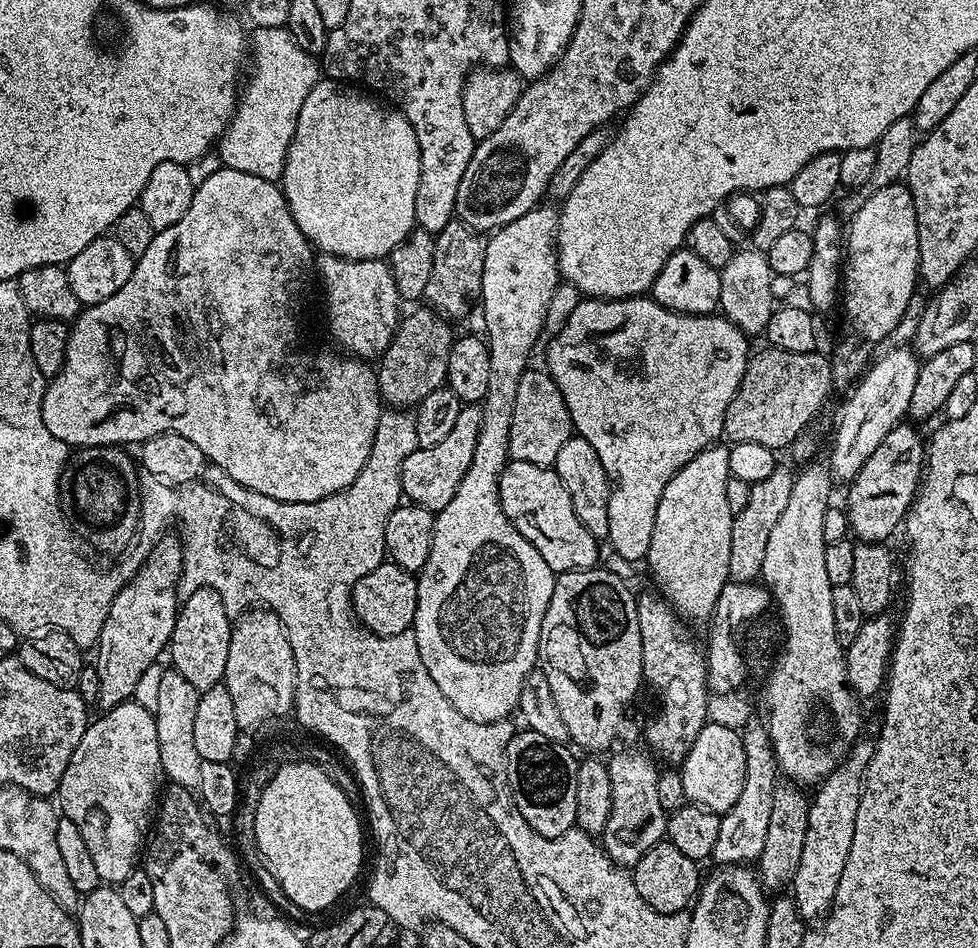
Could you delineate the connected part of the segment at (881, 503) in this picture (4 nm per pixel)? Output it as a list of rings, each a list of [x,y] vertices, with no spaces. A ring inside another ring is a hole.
[[[902,422],[890,430],[890,434],[882,438],[878,450],[866,458],[862,470],[858,470],[858,474],[847,485],[848,496],[852,499],[852,508],[847,509],[848,526],[857,541],[866,544],[888,542],[895,534],[896,527],[905,523],[926,471],[926,440],[911,426],[911,423]]]

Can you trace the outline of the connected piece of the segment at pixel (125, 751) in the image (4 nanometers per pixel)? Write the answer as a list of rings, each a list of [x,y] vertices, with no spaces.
[[[135,699],[127,700],[124,704],[107,709],[100,714],[104,716],[97,720],[95,717],[89,723],[88,729],[82,734],[82,742],[78,742],[66,766],[66,774],[62,774],[58,793],[58,808],[63,819],[78,826],[86,847],[90,849],[90,859],[98,869],[98,878],[108,886],[118,886],[122,878],[127,878],[137,868],[162,796],[160,783],[166,780],[162,758],[158,755],[158,726],[153,709],[149,705],[147,708],[144,704],[136,703]]]

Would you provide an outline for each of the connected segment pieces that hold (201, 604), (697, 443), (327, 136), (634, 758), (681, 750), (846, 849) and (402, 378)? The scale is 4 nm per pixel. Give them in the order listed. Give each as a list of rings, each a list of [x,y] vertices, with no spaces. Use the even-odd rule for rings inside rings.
[[[199,588],[183,597],[174,622],[174,634],[166,652],[169,657],[172,655],[171,667],[174,671],[182,674],[182,678],[186,678],[186,682],[190,682],[197,692],[202,693],[223,681],[233,623],[226,606],[222,606],[218,590]]]
[[[641,294],[625,300],[582,298],[574,307],[570,318],[566,319],[566,324],[552,338],[553,340],[548,344],[546,370],[558,386],[558,390],[566,402],[566,410],[570,410],[575,435],[586,438],[586,442],[590,442],[590,446],[594,446],[598,458],[602,458],[602,466],[606,466],[606,474],[612,484],[610,530],[607,543],[612,544],[613,550],[622,559],[643,561],[650,550],[650,538],[654,534],[654,514],[658,514],[658,502],[662,498],[662,490],[666,490],[666,482],[670,482],[670,478],[674,478],[678,474],[678,470],[682,470],[682,466],[686,466],[686,462],[690,462],[690,458],[694,458],[702,450],[713,447],[719,441],[716,439],[721,439],[724,436],[726,410],[742,382],[742,374],[746,374],[746,366],[750,359],[749,337],[745,336],[744,331],[738,326],[734,326],[734,322],[727,320],[723,314],[684,316],[680,312],[666,310],[656,300]]]
[[[322,78],[316,83],[314,90],[310,90],[306,102],[302,102],[302,110],[298,114],[298,126],[294,130],[294,138],[290,142],[288,156],[284,159],[282,191],[298,230],[302,230],[302,234],[306,237],[308,243],[319,249],[321,253],[332,254],[337,252],[344,260],[387,258],[394,250],[394,246],[398,246],[398,242],[402,242],[417,227],[416,215],[414,214],[414,198],[418,194],[420,147],[418,146],[416,131],[401,111],[384,102],[379,104],[375,99],[380,101],[375,95],[369,94],[359,87],[349,86],[339,80]]]
[[[647,751],[616,752],[607,757],[612,801],[610,802],[610,818],[606,818],[606,826],[602,833],[604,853],[616,863],[616,867],[625,870],[635,868],[636,864],[655,844],[665,839],[668,831],[668,813],[662,810],[658,802],[658,778],[661,769],[657,761]]]
[[[659,591],[640,592],[636,609],[638,610],[638,630],[642,634],[642,666],[644,667],[643,683],[648,684],[660,695],[660,713],[656,716],[656,721],[645,730],[644,736],[650,744],[651,753],[661,762],[666,762],[668,766],[678,766],[690,752],[690,747],[694,746],[694,741],[698,738],[704,725],[709,723],[708,716],[708,661],[703,647],[700,648],[692,641],[692,636],[688,633],[685,621],[677,614],[676,609],[660,595]]]
[[[867,738],[857,740],[848,757],[820,781],[815,789],[816,797],[811,797],[802,858],[790,885],[791,897],[796,901],[800,917],[805,922],[819,921],[832,910],[834,894],[838,894],[838,882],[842,878],[842,866],[846,866],[850,854],[850,842],[856,840],[854,826],[858,818],[858,802],[864,791],[864,773],[875,749],[876,744]]]
[[[423,307],[401,319],[390,346],[378,360],[376,381],[380,384],[381,401],[396,410],[408,410],[420,404],[426,394],[445,387],[448,379],[454,339],[452,324],[431,307]]]

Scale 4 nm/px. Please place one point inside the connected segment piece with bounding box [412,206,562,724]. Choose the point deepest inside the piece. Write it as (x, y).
(482, 595)

